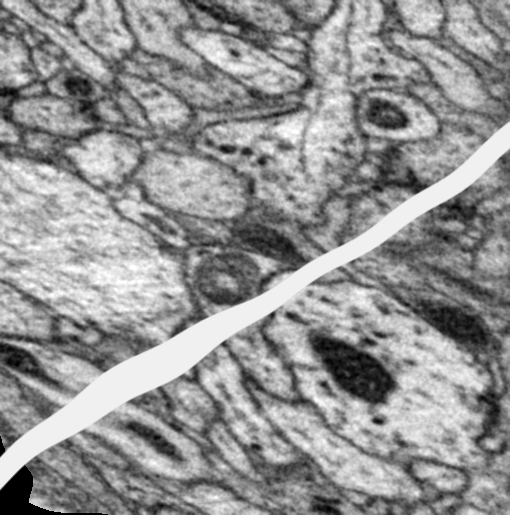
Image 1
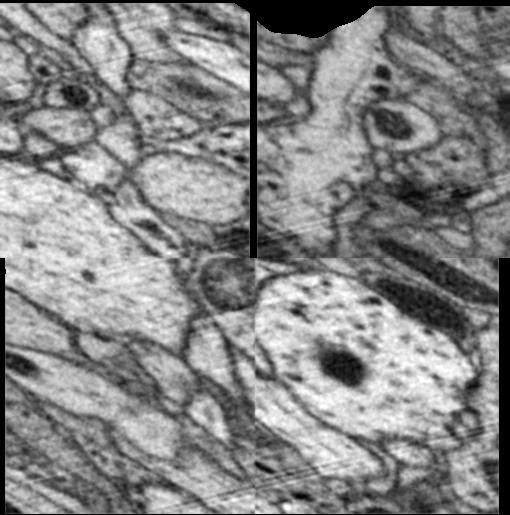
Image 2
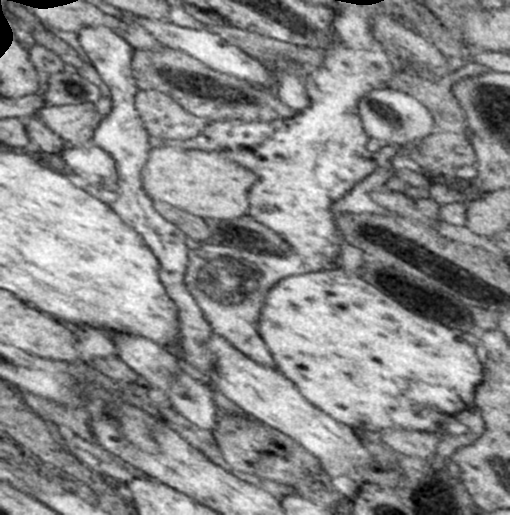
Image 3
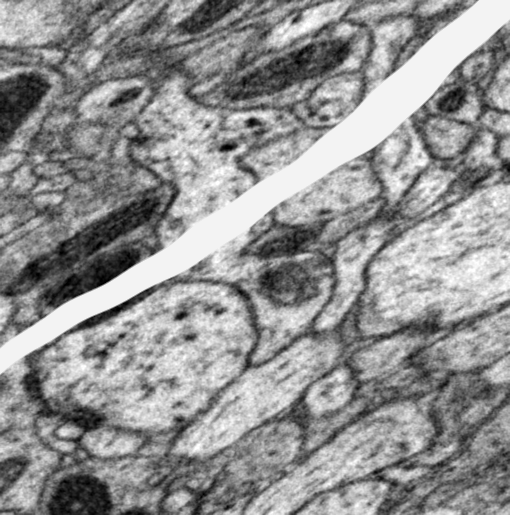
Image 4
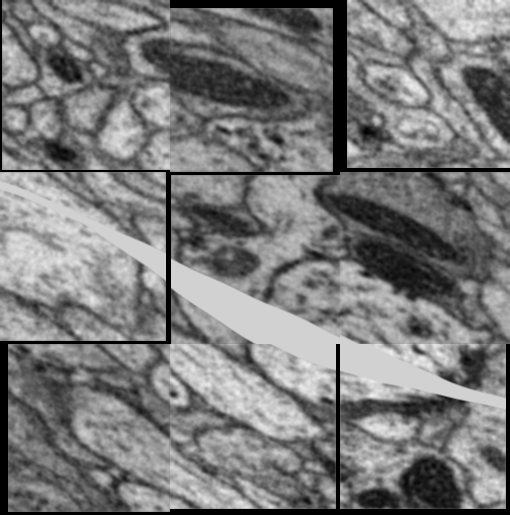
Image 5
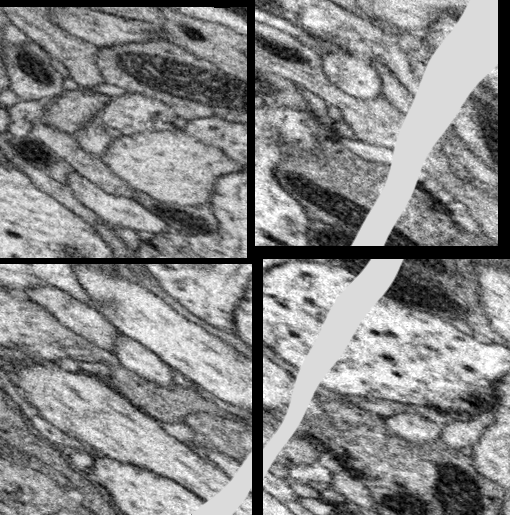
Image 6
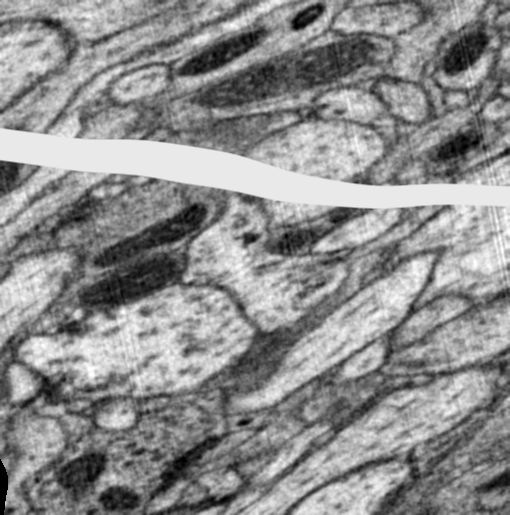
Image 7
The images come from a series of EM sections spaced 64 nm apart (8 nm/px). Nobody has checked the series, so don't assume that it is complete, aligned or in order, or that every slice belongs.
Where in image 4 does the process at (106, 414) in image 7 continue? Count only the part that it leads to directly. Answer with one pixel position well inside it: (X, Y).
(105, 443)

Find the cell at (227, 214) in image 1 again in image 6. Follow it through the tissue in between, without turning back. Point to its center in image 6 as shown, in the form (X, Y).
(171, 165)

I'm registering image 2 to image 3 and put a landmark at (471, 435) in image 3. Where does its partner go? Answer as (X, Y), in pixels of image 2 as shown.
(460, 434)

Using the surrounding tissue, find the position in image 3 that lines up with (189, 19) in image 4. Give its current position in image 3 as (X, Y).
(315, 26)

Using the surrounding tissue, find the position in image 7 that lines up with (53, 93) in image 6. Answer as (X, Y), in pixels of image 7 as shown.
(437, 86)

